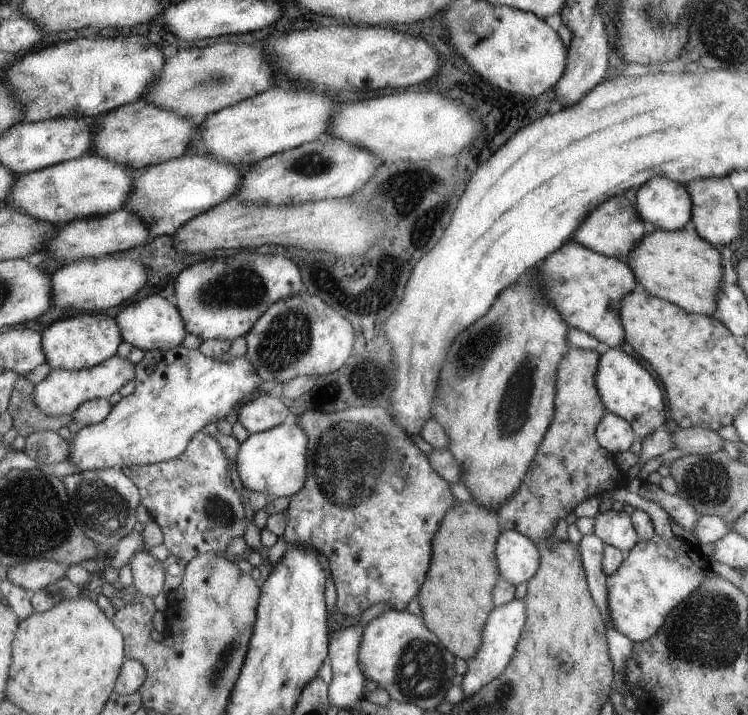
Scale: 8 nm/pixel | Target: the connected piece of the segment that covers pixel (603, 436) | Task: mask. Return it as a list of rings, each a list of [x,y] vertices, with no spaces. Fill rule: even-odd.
[[[606,411],[596,426],[596,441],[612,455],[625,452],[637,438],[633,429],[626,420],[620,416]]]

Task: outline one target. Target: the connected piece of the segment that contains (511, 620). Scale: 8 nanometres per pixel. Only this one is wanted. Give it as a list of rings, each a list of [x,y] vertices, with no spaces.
[[[524,598],[511,599],[504,605],[493,608],[483,628],[479,649],[476,650],[472,658],[466,660],[466,671],[462,674],[462,679],[459,683],[464,696],[471,696],[471,694],[478,691],[482,686],[487,685],[495,676],[499,676],[503,672],[505,666],[512,660],[512,654],[516,650],[526,620],[526,602]]]

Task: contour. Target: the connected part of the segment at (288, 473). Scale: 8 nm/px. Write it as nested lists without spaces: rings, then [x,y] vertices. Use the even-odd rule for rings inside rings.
[[[289,419],[273,428],[250,433],[236,452],[236,471],[242,486],[264,496],[291,497],[303,488],[306,477],[307,435],[302,428]]]

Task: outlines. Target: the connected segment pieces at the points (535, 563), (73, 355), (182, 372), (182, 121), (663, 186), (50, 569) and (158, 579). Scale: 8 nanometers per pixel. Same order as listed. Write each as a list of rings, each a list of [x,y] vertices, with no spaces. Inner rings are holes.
[[[513,529],[500,531],[494,554],[499,580],[514,587],[526,583],[539,568],[540,554],[535,542]]]
[[[73,312],[73,316],[49,325],[44,331],[44,349],[52,369],[87,369],[116,354],[123,340],[120,328],[104,312],[88,314]]]
[[[180,344],[164,351],[144,351],[144,356],[134,366],[133,392],[121,397],[99,424],[84,426],[71,440],[68,460],[77,471],[111,467],[122,470],[179,456],[193,434],[207,423],[223,418],[239,398],[257,386],[260,377],[245,355],[221,362]]]
[[[139,98],[97,117],[96,140],[93,141],[94,148],[89,154],[99,155],[124,167],[127,165],[139,172],[149,165],[180,157],[192,149],[192,140],[199,137],[198,121],[200,120],[190,120],[171,110],[153,106]]]
[[[649,177],[636,188],[635,210],[649,228],[676,231],[689,225],[692,201],[684,184]]]
[[[37,559],[13,565],[7,570],[7,578],[17,586],[39,590],[65,577],[65,568],[57,561]]]
[[[136,550],[128,561],[132,572],[132,585],[144,595],[153,598],[162,591],[164,568],[149,551]]]

